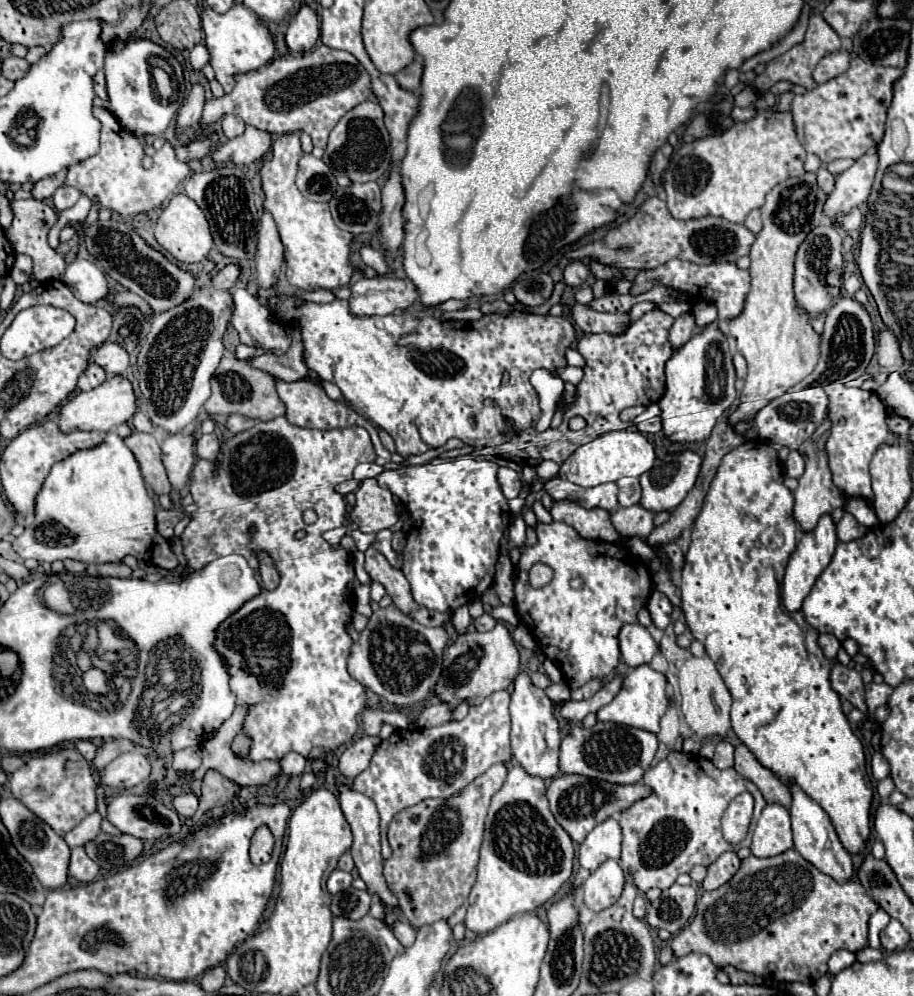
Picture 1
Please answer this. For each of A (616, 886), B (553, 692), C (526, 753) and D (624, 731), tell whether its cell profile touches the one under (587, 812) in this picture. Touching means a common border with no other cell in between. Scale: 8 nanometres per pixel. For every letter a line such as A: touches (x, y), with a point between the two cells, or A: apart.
A: apart
B: apart
C: touches (554, 776)
D: touches (599, 779)

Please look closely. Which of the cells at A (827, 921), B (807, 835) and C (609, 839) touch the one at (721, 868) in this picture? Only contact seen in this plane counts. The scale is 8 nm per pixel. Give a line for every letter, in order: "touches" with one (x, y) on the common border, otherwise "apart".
A: touches (726, 882)
B: apart
C: apart

